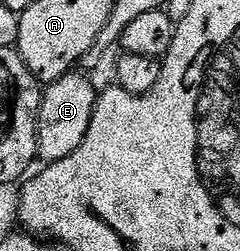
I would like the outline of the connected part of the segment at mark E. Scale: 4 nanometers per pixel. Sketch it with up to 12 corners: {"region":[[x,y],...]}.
{"region":[[68,73],[43,90],[36,156],[82,147],[98,89]]}

